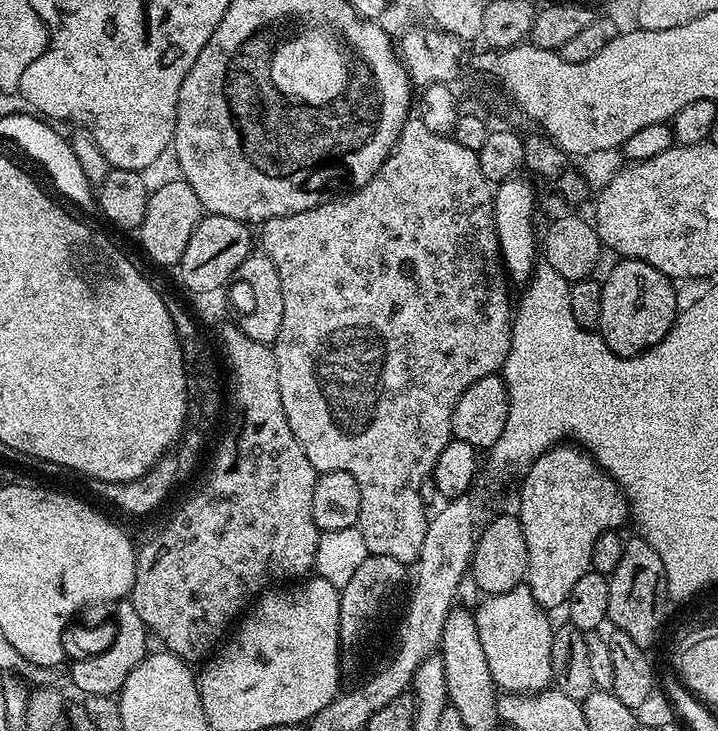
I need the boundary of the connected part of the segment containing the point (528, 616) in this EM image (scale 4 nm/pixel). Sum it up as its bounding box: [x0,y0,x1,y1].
[474,586,554,694]

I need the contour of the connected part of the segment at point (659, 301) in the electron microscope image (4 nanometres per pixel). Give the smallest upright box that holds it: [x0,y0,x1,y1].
[600,258,677,356]

